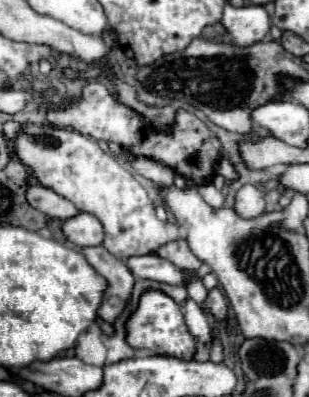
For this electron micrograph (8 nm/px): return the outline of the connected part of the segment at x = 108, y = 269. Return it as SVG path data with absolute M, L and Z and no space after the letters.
M85 247L83 253L91 267L109 281L109 289L105 291L103 303L99 307L99 317L115 323L131 299L135 277L131 271L127 271L127 265L115 259L105 247Z

